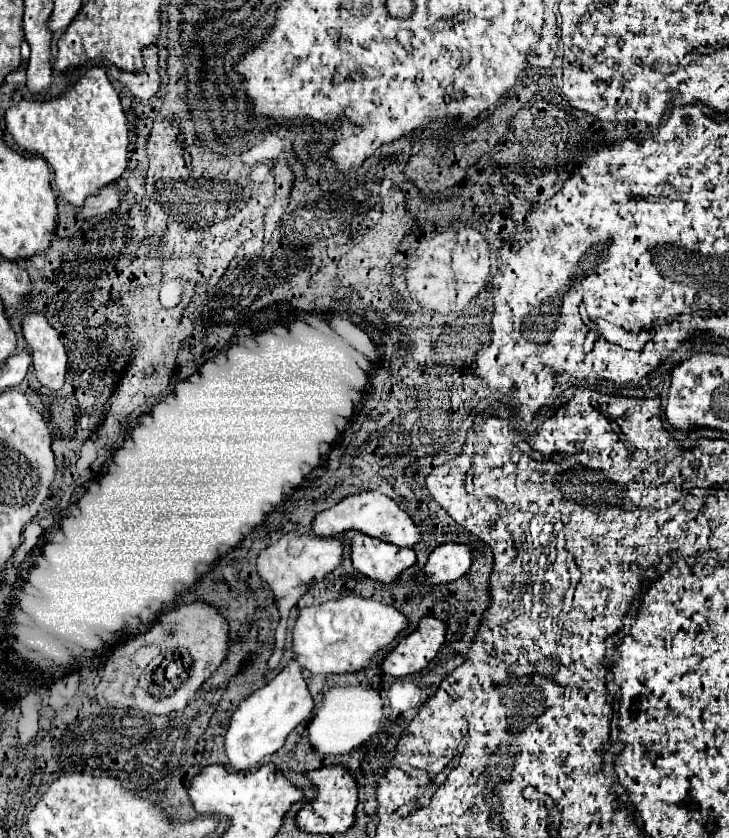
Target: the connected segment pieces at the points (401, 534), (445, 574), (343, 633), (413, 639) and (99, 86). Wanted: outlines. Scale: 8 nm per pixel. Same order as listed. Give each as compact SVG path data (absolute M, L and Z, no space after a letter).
M361 492L355 496L347 496L329 510L319 512L313 520L313 534L317 536L337 536L347 530L359 530L363 534L369 534L371 538L379 538L389 544L407 548L413 548L421 540L421 532L409 518L409 514L405 514L395 500L381 492Z
M441 544L431 552L425 564L427 584L447 584L447 582L459 580L465 572L469 572L471 564L473 564L471 546Z
M345 596L301 610L293 632L293 650L301 660L305 660L303 668L309 672L357 674L367 670L375 654L389 646L407 624L407 616L395 606L361 596Z
M431 616L423 618L417 630L405 636L385 658L381 664L383 672L395 678L421 672L441 650L441 644L445 642L445 630L447 626L441 620Z
M99 66L89 68L85 76L77 84L69 86L67 92L57 100L45 100L45 102L21 100L17 106L7 110L5 120L13 140L27 154L35 154L35 156L39 154L53 168L57 188L61 190L65 200L75 208L81 208L89 196L99 194L103 186L119 180L121 174L127 170L127 146L129 146L127 120L115 88L111 86L105 70Z

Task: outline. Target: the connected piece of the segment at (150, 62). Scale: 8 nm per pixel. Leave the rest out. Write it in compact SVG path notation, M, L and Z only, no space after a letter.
M145 48L143 52L145 60L145 72L119 72L119 80L123 86L127 86L137 98L149 100L151 96L157 94L161 86L161 76L159 76L159 52L157 48Z

